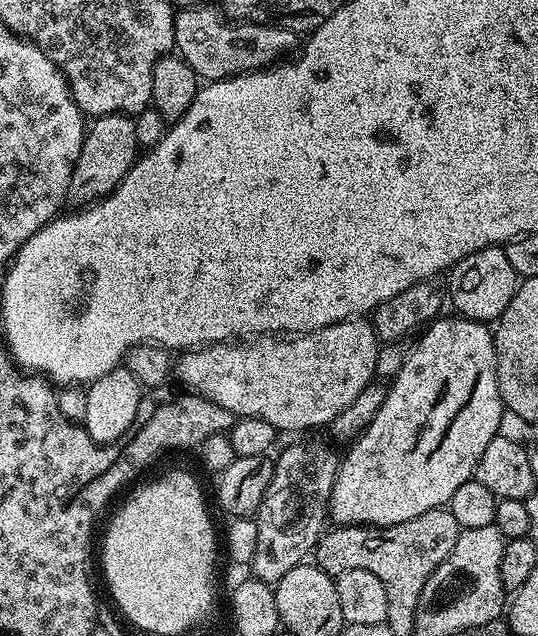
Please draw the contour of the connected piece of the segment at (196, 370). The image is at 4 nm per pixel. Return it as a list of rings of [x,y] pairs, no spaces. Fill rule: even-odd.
[[[354,317],[292,337],[253,337],[232,345],[223,342],[190,349],[176,356],[175,375],[181,378],[185,386],[182,388],[215,401],[215,405],[223,405],[223,409],[227,409],[234,417],[260,417],[281,433],[309,433],[312,427],[332,424],[333,418],[370,386],[372,379],[369,378],[374,378],[377,369],[378,350],[379,340],[373,332],[372,322],[365,317]]]

